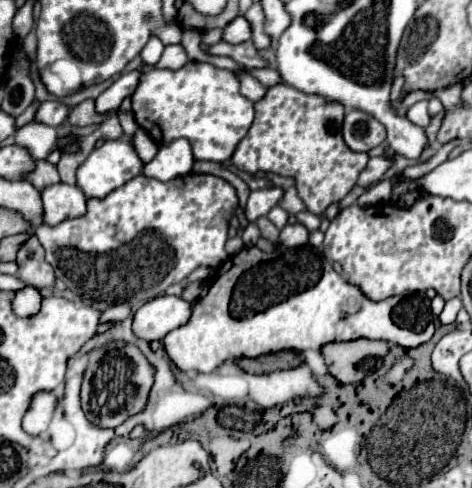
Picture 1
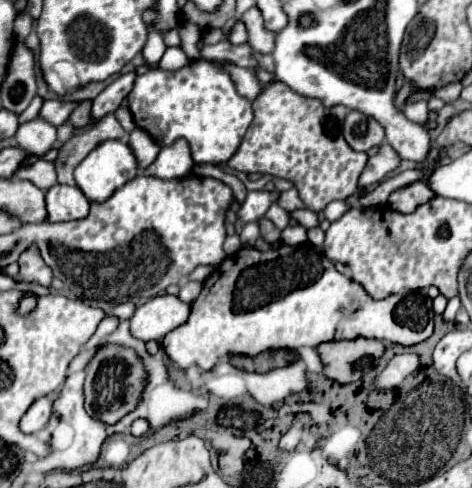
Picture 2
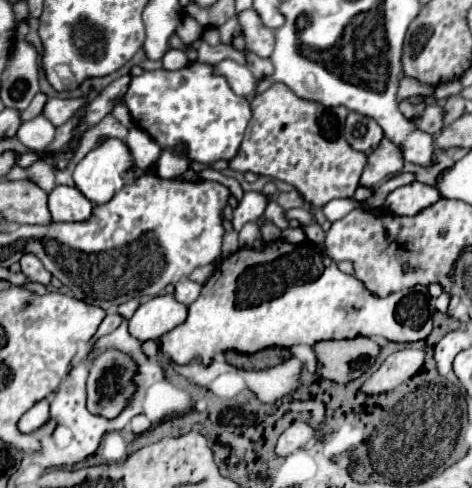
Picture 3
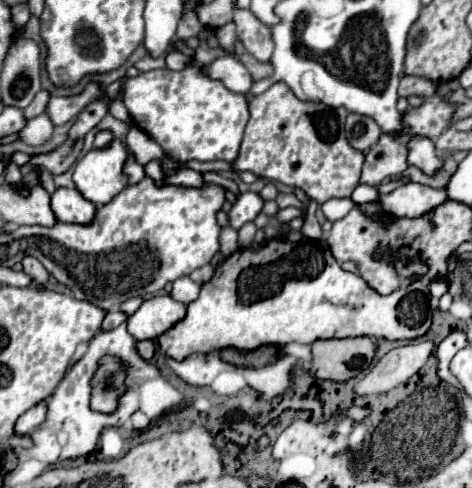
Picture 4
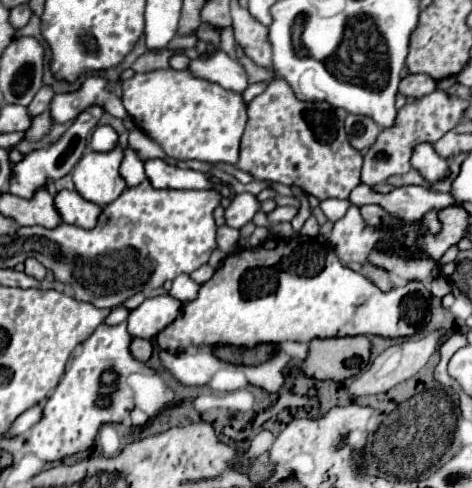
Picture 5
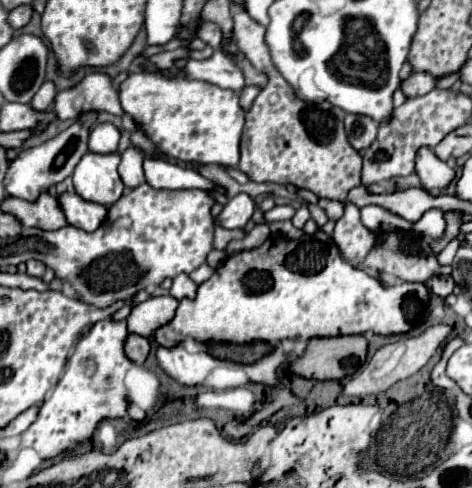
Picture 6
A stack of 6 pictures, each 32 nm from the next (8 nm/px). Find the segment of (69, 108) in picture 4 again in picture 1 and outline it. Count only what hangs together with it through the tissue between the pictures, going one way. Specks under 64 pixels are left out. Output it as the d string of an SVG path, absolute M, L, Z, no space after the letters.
M42 102L36 110L34 122L46 124L46 126L60 126L64 122L64 118L68 116L68 108L60 102Z

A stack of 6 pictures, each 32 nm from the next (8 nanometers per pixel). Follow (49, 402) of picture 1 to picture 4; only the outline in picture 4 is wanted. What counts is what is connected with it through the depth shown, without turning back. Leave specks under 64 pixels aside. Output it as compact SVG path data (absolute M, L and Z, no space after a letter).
M46 400L38 402L36 406L32 406L28 412L24 412L18 422L16 422L16 432L18 434L28 434L32 432L34 428L38 428L44 420L46 420L46 412L48 412L48 404Z

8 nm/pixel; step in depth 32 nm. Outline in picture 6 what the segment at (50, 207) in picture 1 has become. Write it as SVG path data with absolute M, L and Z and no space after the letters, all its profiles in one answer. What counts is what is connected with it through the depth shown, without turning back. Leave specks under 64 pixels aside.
M64 192L58 196L58 204L66 216L66 222L82 228L82 230L96 230L106 216L106 206L102 204L94 204L88 202L84 198L80 198L76 192Z

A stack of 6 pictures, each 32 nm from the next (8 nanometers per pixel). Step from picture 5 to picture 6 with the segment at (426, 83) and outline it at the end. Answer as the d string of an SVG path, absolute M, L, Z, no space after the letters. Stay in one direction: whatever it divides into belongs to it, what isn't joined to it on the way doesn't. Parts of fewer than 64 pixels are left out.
M416 72L416 74L410 74L402 84L400 84L400 90L408 96L408 98L414 98L414 96L424 96L428 94L430 90L434 90L436 86L436 78L432 74L426 74L426 72Z

